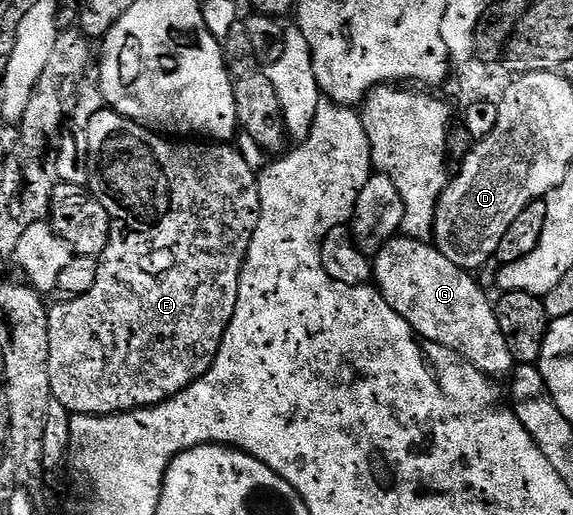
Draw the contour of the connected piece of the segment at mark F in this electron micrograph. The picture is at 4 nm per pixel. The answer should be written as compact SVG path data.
M107 106L94 114L89 122L87 131L89 138L89 180L87 187L90 189L92 195L98 198L98 202L102 202L102 206L106 206L106 214L110 218L110 238L108 239L106 250L98 258L100 262L98 266L98 278L94 282L93 288L86 290L86 294L82 294L82 298L62 300L53 303L48 309L48 325L50 326L50 390L52 391L52 398L57 399L58 402L62 402L62 406L71 414L77 416L114 416L118 412L133 412L136 408L153 408L155 404L166 402L170 397L187 390L194 381L202 378L202 374L206 374L206 370L210 370L210 366L214 364L214 358L218 354L222 338L230 326L230 318L234 318L234 306L238 306L240 271L244 265L245 258L248 257L252 235L258 226L258 218L260 217L260 185L257 173L246 162L244 155L228 142L181 142L179 139L169 138L167 135L157 134L153 129L146 128L143 124L136 123L135 120L127 120L125 116L113 112Z

